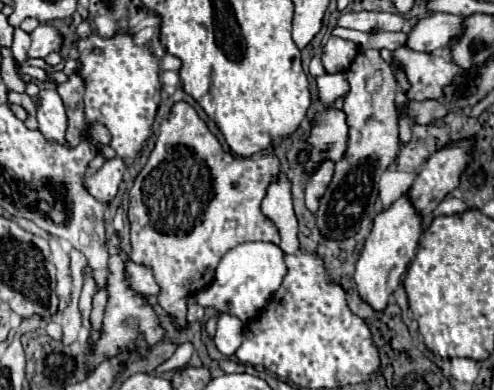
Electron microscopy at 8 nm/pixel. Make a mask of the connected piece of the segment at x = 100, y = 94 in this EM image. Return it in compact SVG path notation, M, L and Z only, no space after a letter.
M92 32L88 38L80 38L76 42L76 48L80 54L78 74L84 78L84 84L86 84L86 92L84 92L86 126L92 128L96 122L104 124L110 132L110 146L116 150L116 156L120 156L124 164L130 166L142 154L142 148L148 144L152 136L154 118L156 118L156 110L160 102L160 90L162 90L158 58L152 54L150 46L136 46L134 38L126 32L118 32L112 38L104 38Z

